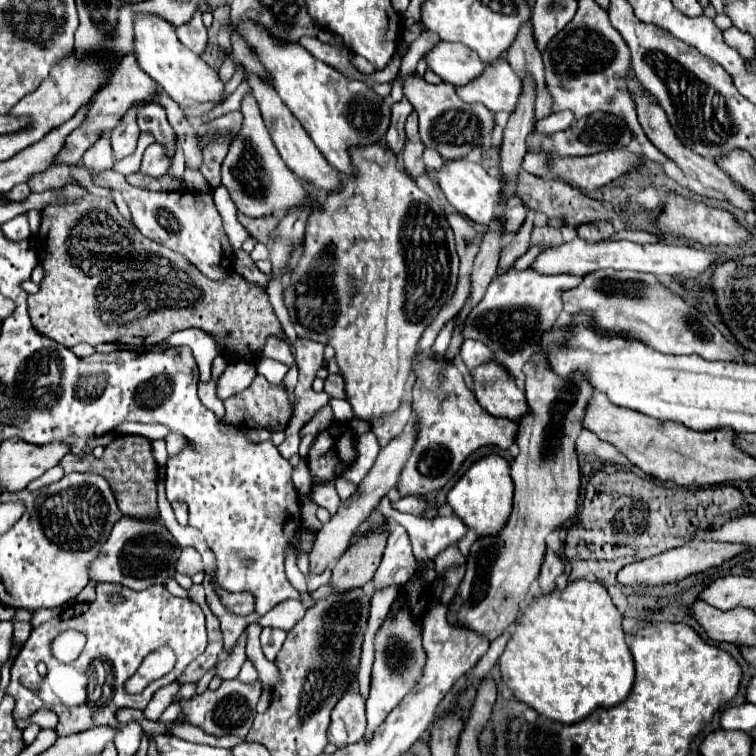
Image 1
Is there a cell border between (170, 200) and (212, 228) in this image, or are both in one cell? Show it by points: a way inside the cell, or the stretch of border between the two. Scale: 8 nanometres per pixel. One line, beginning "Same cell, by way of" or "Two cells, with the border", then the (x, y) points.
Same cell, by way of (213, 226)

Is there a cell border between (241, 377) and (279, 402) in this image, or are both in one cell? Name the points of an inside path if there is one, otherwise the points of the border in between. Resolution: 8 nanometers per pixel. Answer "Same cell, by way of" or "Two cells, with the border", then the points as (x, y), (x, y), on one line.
Two cells, with the border (223, 399), (231, 398), (234, 394), (247, 390), (248, 386), (250, 386), (252, 380), (255, 378), (257, 373)

